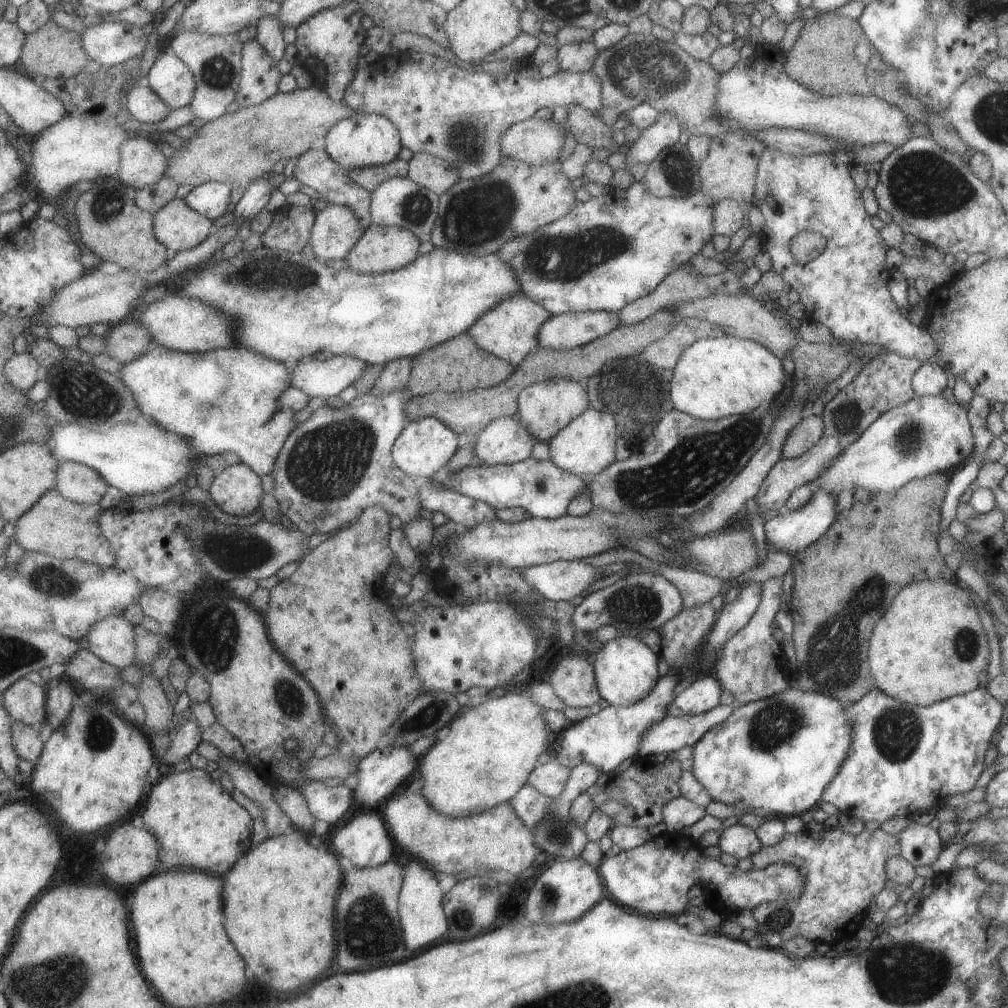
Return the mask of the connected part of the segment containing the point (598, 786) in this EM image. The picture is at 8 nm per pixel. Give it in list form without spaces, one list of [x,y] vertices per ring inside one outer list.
[[[672,753],[645,756],[636,759],[632,769],[625,775],[613,771],[601,773],[586,794],[594,804],[594,810],[610,816],[615,825],[643,828],[662,821],[661,807],[680,796],[677,780],[682,770]]]

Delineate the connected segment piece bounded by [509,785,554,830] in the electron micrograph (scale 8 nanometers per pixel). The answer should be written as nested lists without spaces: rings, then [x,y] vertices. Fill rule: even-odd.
[[[526,785],[513,796],[509,802],[516,808],[520,817],[529,825],[529,828],[537,829],[542,819],[552,810],[553,798],[537,792],[535,788]]]

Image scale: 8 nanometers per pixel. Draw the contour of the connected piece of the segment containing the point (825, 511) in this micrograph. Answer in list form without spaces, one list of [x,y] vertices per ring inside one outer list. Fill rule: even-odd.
[[[821,488],[815,489],[807,504],[803,504],[797,510],[780,511],[777,516],[763,524],[768,550],[783,550],[793,556],[797,551],[804,550],[818,540],[833,524],[837,514],[837,502],[834,502],[833,496]]]

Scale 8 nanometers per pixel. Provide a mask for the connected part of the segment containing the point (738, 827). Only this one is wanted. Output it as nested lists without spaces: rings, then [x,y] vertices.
[[[737,823],[721,831],[717,845],[723,853],[741,859],[755,854],[763,844],[754,830]]]

